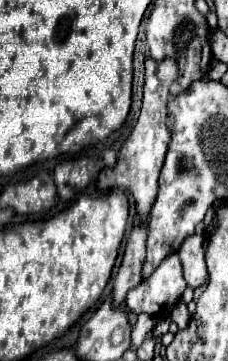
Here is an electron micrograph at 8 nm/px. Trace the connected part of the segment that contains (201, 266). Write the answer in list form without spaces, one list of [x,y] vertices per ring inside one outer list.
[[[191,234],[185,238],[185,242],[179,248],[179,258],[183,264],[185,282],[191,288],[199,288],[207,282],[207,266],[205,266],[205,250],[207,250],[207,238],[201,234]]]

